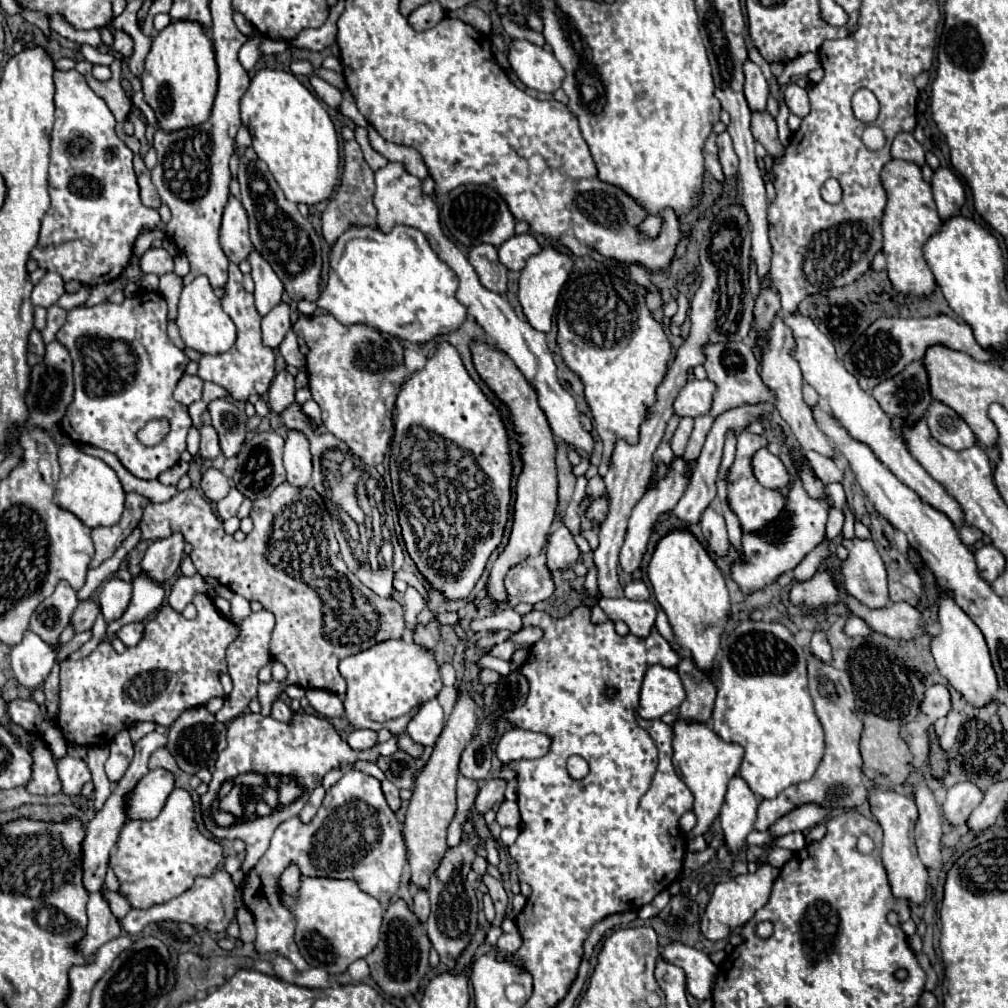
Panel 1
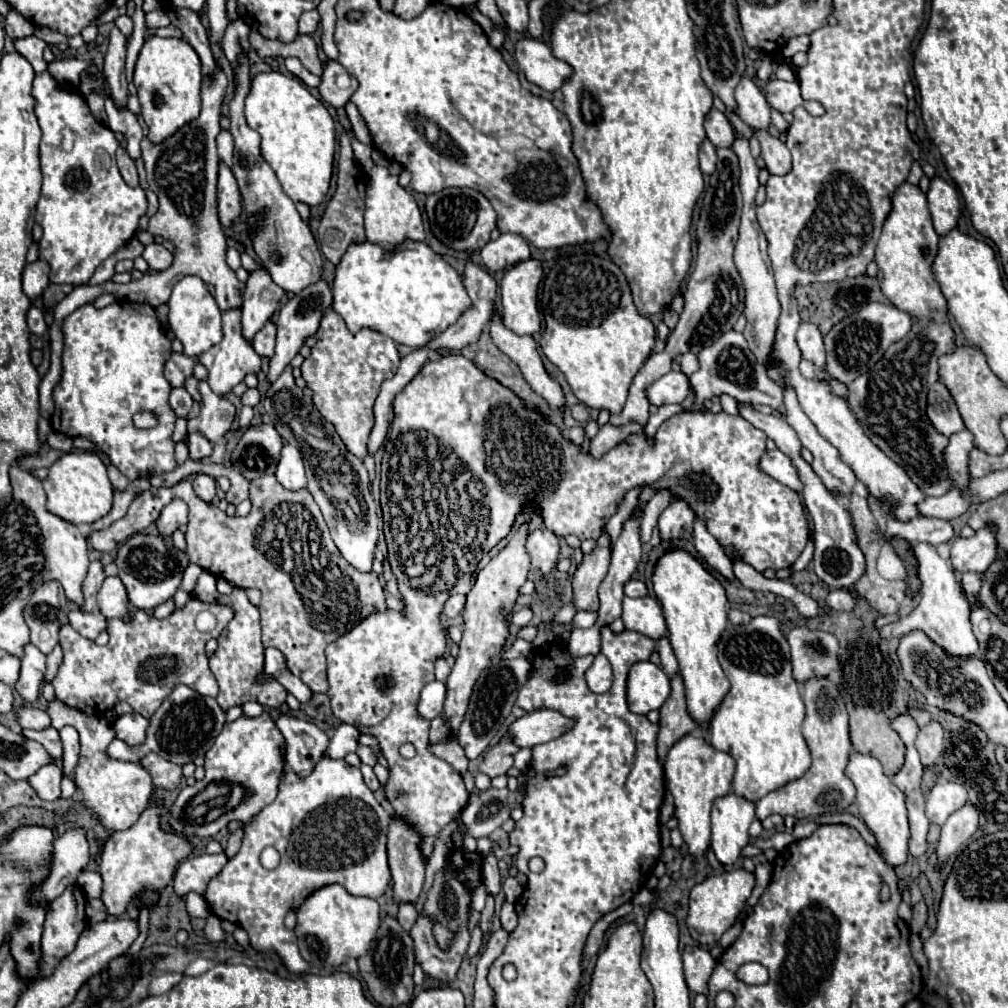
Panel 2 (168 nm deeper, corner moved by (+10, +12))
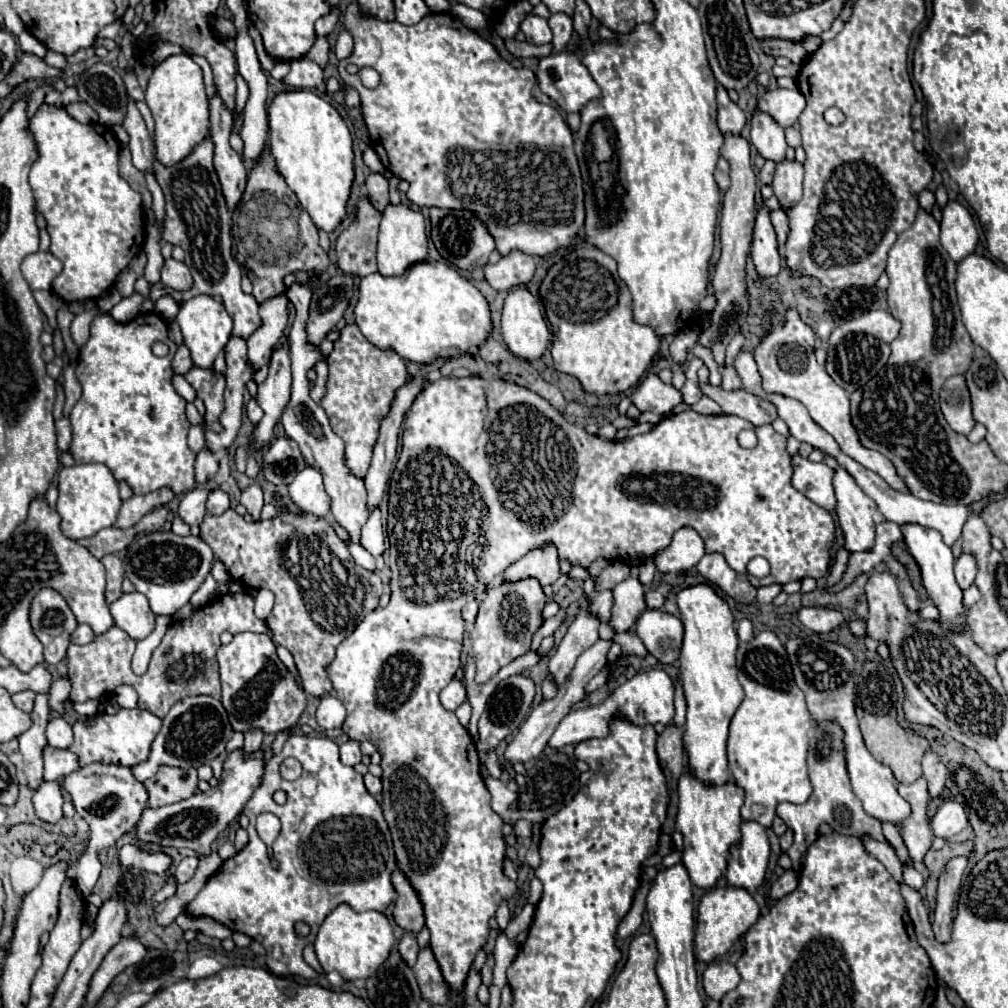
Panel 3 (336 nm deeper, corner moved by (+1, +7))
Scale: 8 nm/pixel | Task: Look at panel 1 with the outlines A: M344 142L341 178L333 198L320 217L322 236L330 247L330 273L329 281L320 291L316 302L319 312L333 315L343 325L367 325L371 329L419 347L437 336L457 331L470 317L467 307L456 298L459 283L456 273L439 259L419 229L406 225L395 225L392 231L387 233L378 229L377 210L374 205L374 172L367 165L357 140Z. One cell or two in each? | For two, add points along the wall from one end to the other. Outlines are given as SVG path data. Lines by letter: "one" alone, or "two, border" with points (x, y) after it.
A: two, border (377, 228), (371, 226), (351, 226), (338, 237), (330, 248)

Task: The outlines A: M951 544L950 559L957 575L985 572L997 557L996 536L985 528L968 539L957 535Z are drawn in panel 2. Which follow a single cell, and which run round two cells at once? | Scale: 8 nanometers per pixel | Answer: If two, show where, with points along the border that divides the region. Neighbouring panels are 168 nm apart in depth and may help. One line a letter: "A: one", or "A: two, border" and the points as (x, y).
A: one

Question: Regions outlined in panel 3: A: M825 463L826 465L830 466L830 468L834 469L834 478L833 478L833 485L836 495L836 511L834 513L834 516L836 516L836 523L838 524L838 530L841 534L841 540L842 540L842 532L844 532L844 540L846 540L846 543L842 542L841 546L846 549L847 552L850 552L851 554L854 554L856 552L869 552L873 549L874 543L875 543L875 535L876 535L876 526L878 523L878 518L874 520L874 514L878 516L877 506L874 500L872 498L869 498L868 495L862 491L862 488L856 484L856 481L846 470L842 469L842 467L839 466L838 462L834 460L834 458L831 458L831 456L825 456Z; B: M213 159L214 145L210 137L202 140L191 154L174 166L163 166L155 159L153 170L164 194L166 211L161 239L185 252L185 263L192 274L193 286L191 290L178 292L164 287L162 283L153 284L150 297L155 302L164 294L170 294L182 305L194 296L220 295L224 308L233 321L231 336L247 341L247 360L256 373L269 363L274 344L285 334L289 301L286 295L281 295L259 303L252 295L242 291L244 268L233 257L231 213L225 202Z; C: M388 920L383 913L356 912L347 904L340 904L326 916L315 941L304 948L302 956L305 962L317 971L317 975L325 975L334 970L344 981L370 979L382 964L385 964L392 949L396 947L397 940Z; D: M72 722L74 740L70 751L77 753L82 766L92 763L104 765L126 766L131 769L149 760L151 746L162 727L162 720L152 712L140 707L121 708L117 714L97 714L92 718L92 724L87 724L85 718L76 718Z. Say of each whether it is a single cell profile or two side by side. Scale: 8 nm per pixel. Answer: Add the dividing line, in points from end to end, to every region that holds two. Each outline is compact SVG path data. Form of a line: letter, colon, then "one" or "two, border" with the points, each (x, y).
A: one
B: two, border (259, 303), (258, 312), (262, 322), (247, 341)
C: two, border (313, 944), (316, 959), (325, 972)
D: one

